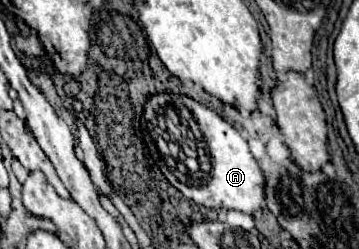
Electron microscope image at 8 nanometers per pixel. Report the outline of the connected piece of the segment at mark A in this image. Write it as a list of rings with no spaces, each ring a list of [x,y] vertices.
[[[172,92],[152,94],[152,96],[148,96],[148,100],[144,104],[144,114],[150,114],[150,110],[158,110],[158,106],[166,106],[166,104],[174,104],[174,102],[186,106],[194,114],[194,120],[198,122],[198,126],[206,138],[206,148],[210,154],[212,168],[208,172],[206,182],[184,182],[184,180],[176,178],[172,184],[186,198],[194,200],[196,204],[208,206],[208,208],[228,208],[228,210],[240,210],[246,214],[254,214],[254,210],[260,210],[262,200],[264,200],[264,196],[262,196],[264,174],[248,150],[248,142],[220,114],[216,114],[212,108],[208,108],[208,106],[196,102],[194,98],[188,98],[188,96],[176,96]]]

